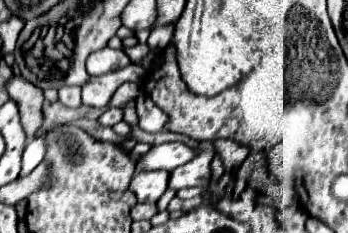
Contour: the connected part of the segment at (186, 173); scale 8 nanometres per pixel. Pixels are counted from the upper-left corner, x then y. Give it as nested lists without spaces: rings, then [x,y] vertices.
[[[200,140],[198,150],[198,156],[190,164],[184,164],[182,168],[170,172],[170,188],[180,190],[192,186],[206,186],[212,180],[210,162],[214,158],[214,142]]]

